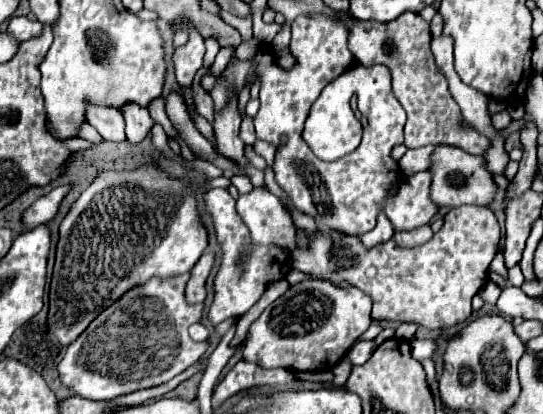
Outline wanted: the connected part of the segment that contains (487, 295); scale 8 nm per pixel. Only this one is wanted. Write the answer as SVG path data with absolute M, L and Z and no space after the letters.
M492 280L480 290L480 296L482 296L482 300L484 302L488 302L488 304L496 304L496 300L498 300L498 296L500 296L500 286L498 284L494 284Z

